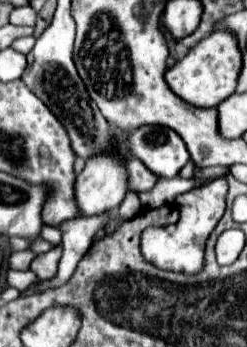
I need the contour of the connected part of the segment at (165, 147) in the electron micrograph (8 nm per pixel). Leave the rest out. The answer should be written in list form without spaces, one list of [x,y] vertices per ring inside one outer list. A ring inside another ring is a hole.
[[[141,126],[131,134],[131,152],[161,178],[175,178],[191,160],[185,142],[165,126]]]

